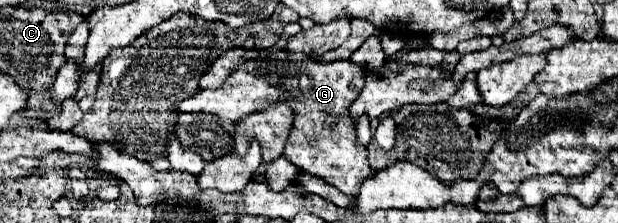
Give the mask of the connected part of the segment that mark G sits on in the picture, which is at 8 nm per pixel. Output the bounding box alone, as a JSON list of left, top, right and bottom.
[179,51,373,195]

